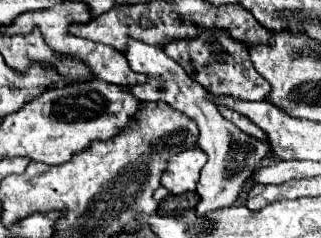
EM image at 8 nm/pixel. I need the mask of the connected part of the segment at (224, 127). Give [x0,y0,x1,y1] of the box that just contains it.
[125,40,271,216]

